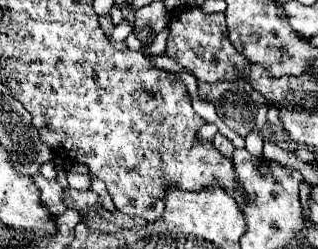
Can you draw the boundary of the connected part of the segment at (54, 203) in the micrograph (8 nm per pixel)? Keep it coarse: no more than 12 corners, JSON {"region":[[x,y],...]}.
{"region":[[42,173],[32,181],[42,191],[42,203],[52,215],[66,211],[64,189],[56,179]]}

